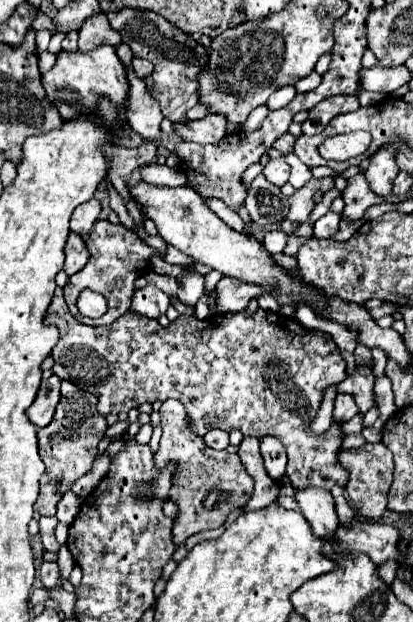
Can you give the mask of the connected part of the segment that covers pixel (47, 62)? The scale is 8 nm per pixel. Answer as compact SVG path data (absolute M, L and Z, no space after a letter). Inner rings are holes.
M44 51L38 53L38 65L41 71L41 74L48 72L56 63L58 53L50 53Z

